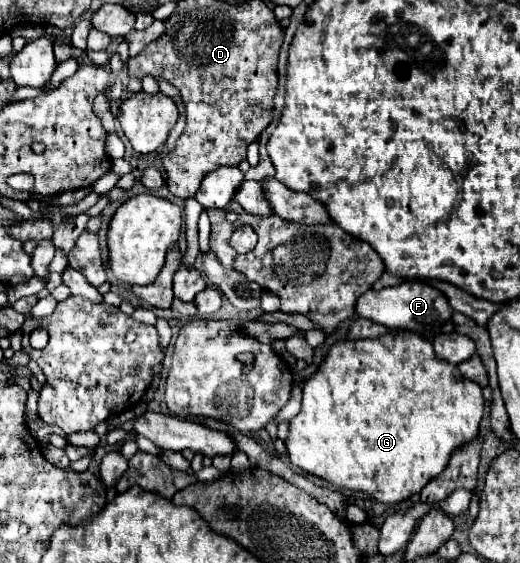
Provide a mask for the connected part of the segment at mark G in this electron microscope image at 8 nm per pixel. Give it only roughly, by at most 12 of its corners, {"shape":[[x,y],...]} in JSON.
{"shape":[[416,333],[342,341],[292,465],[394,505],[478,439],[482,389]]}

